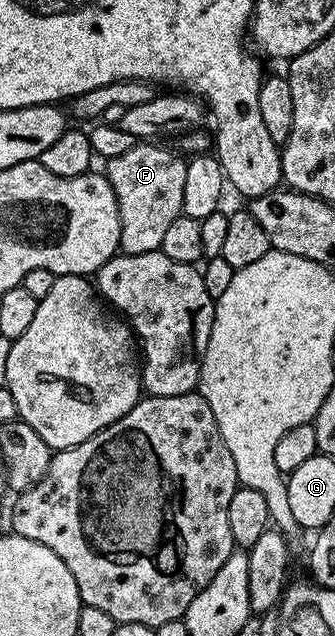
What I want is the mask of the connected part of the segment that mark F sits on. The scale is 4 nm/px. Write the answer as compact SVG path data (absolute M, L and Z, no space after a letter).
M137 141L133 148L127 149L127 153L106 159L103 163L103 174L119 205L120 250L127 255L160 251L163 236L171 221L183 213L183 184L187 182L187 162L176 150L168 151L157 145L153 141Z

